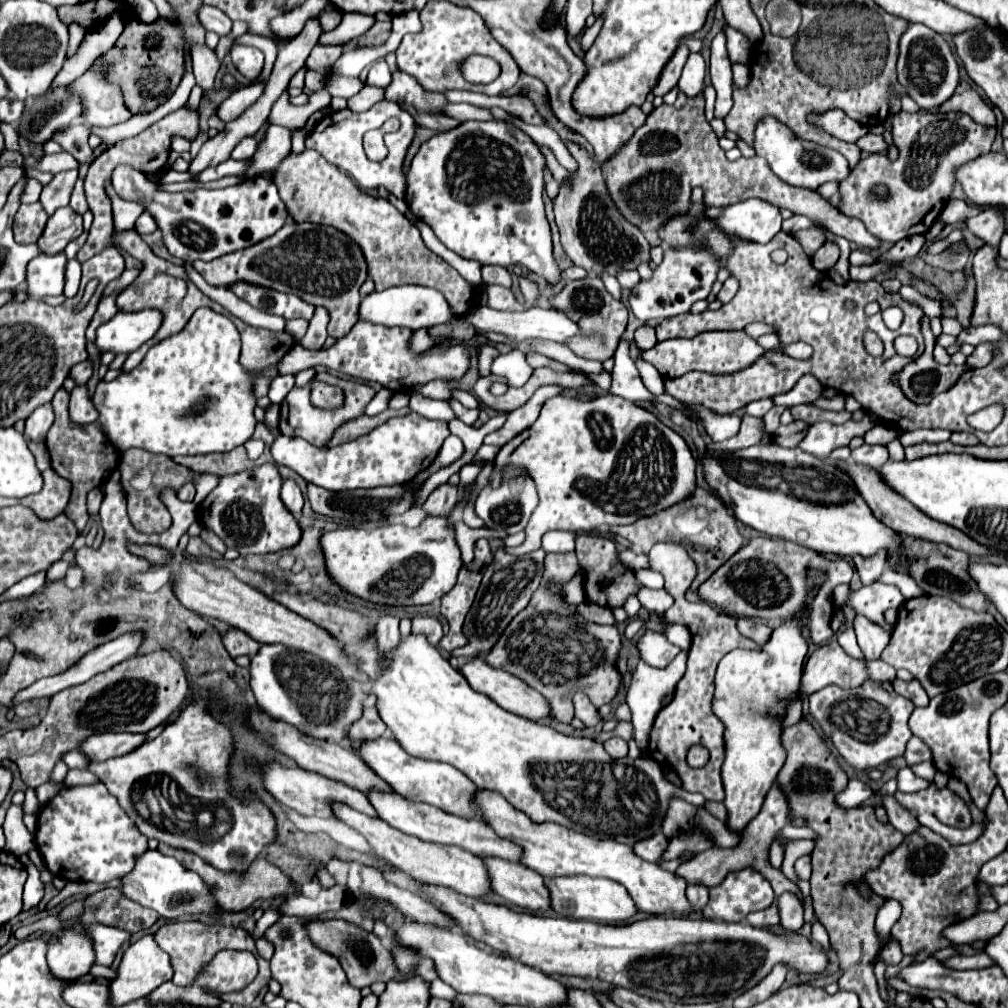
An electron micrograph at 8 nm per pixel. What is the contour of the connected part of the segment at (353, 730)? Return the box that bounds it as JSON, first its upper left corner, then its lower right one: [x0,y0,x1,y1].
[348,701,386,741]

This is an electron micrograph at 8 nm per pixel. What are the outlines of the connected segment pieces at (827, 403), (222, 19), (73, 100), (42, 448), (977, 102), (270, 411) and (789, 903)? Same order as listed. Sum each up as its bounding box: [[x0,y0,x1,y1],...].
[[814,393,844,411],[198,5,232,37],[16,85,84,159],[28,441,50,471],[940,89,996,127],[265,403,280,428],[776,893,804,933]]

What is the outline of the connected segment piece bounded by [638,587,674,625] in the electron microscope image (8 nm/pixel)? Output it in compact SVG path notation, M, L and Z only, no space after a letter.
M642 587L642 589L638 591L638 599L640 599L642 607L644 607L648 613L656 615L658 621L662 621L664 625L668 623L668 621L664 619L664 613L672 607L672 601L674 601L674 599L672 599L664 589L652 591L652 589L648 589L648 587Z

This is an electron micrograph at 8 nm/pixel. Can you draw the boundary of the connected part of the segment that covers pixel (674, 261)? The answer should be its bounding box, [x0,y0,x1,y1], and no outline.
[628,241,720,323]

